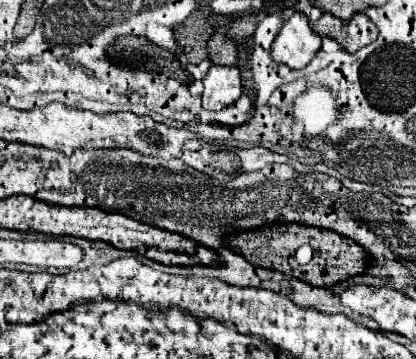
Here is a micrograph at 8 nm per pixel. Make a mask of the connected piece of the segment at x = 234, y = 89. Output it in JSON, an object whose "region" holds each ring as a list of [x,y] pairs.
{"region":[[[213,65],[203,79],[203,85],[203,107],[209,111],[221,111],[233,105],[243,93],[237,67]]]}

